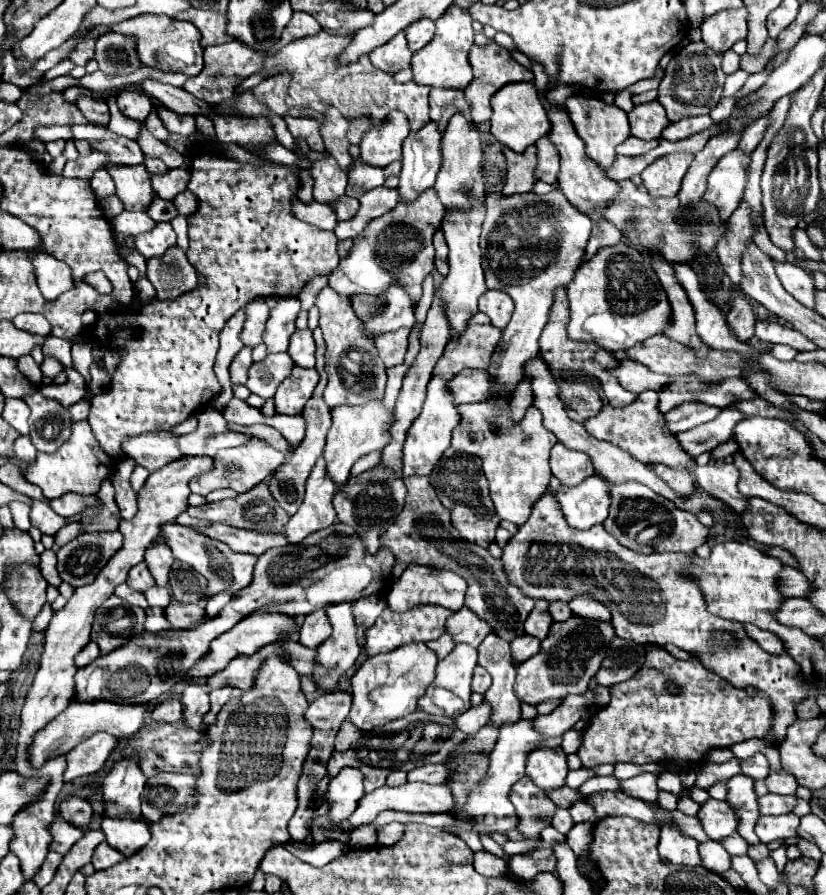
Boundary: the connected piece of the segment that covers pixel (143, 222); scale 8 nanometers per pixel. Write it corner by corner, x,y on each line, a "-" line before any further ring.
122,212
116,218
112,218
114,230
126,236
138,236
142,232
148,232
156,226
156,222
144,212
144,214
136,214
136,212

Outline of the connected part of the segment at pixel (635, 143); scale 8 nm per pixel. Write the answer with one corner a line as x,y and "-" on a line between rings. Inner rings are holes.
626,138
620,146
616,146
616,154
622,154
622,156
640,156
640,154
646,154
648,150
656,148
658,146
658,140
640,140
640,138

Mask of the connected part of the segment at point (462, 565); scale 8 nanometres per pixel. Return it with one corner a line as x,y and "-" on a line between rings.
408,476
408,478
404,478
404,484
408,488
404,510
398,514
396,522
388,530
384,530
384,534
380,536
382,548
390,548
390,552
396,558
392,576
390,576
390,584
386,584
382,592
388,592
390,586
402,576
402,572
410,564
430,566
430,568
438,568
438,570
452,570
468,582
468,592
466,592
468,610
472,610
476,616
486,620
492,626
494,634
498,634
500,638
508,640
508,642
522,636
524,620
532,612
534,600
520,594
520,590
516,590
516,586
508,584
508,578
502,568
502,560
492,558
488,550
484,550
480,546
472,546
470,542
464,542
460,538
460,534
452,528
448,510
440,504
440,500
426,476

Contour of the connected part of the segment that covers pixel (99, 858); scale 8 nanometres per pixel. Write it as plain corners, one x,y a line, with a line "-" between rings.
106,840
96,848
96,852
92,856
92,864
96,870
106,870
106,868
110,868
122,860
124,860
124,854
118,852
116,848
112,848

